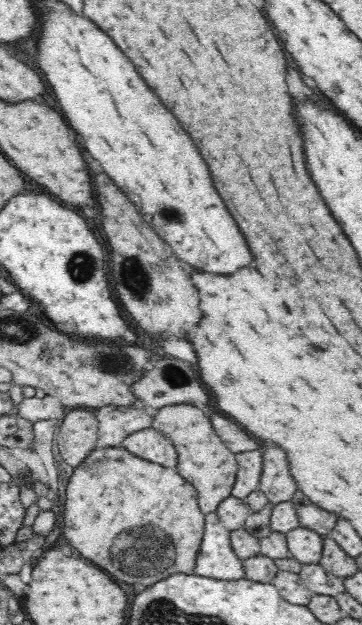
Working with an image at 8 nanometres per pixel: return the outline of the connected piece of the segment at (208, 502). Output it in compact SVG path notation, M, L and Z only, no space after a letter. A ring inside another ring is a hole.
M178 404L178 406L163 406L153 418L153 427L166 434L176 450L178 450L178 470L196 490L198 502L204 514L216 513L217 506L231 495L231 490L237 477L238 461L236 455L222 444L219 434L214 432L211 418L208 418L200 408L192 404Z

